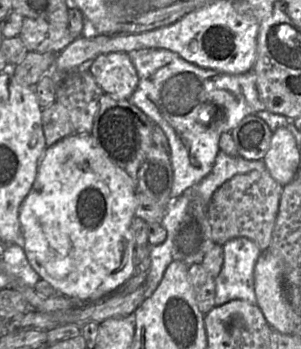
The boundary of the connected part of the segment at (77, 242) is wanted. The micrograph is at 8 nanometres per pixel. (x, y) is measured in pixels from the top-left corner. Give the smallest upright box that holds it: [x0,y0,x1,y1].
[19,133,136,302]

